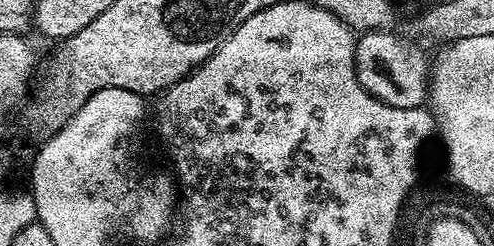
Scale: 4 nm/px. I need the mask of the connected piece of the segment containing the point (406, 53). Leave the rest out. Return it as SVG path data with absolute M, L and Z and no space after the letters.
M370 29L356 38L355 63L357 78L375 99L400 109L416 109L428 98L431 80L430 58L417 58L405 45L400 45L398 34L383 29Z

